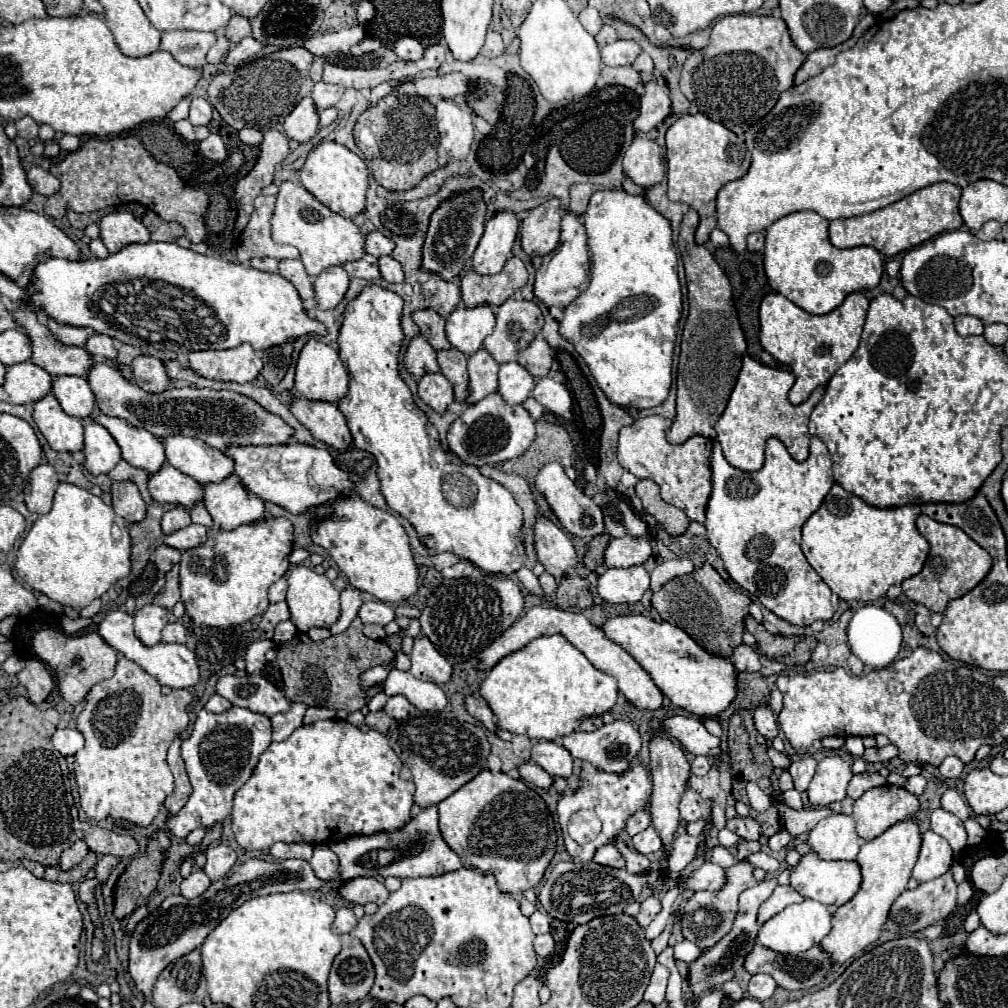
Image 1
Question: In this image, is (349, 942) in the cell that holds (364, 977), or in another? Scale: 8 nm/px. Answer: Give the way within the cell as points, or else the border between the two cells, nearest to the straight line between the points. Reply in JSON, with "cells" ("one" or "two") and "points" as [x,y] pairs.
{"cells":"one","points":[[364,964]]}

